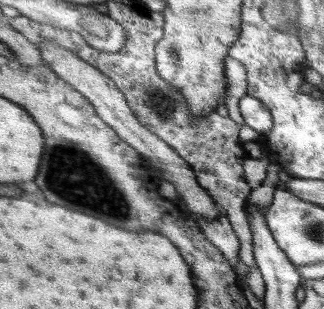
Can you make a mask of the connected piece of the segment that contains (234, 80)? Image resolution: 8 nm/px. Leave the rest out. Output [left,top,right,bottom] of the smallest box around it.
[224,57,247,125]

